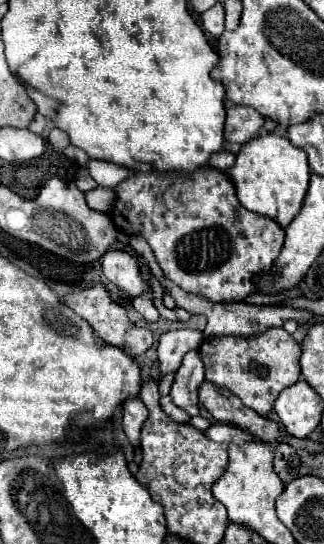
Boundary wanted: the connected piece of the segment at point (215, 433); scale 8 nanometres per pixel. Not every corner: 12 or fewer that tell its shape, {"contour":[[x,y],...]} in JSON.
{"contour":[[213,424],[205,430],[211,442],[243,442],[255,436],[231,426]]}

